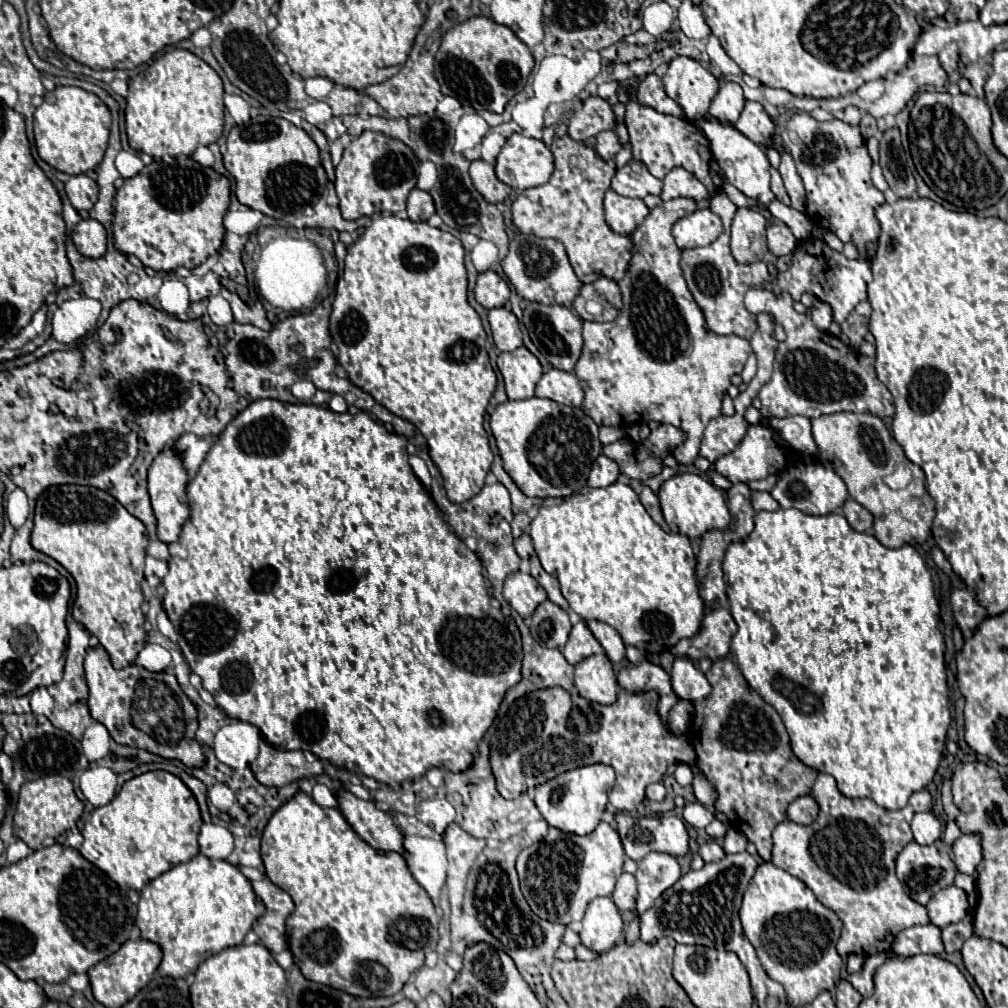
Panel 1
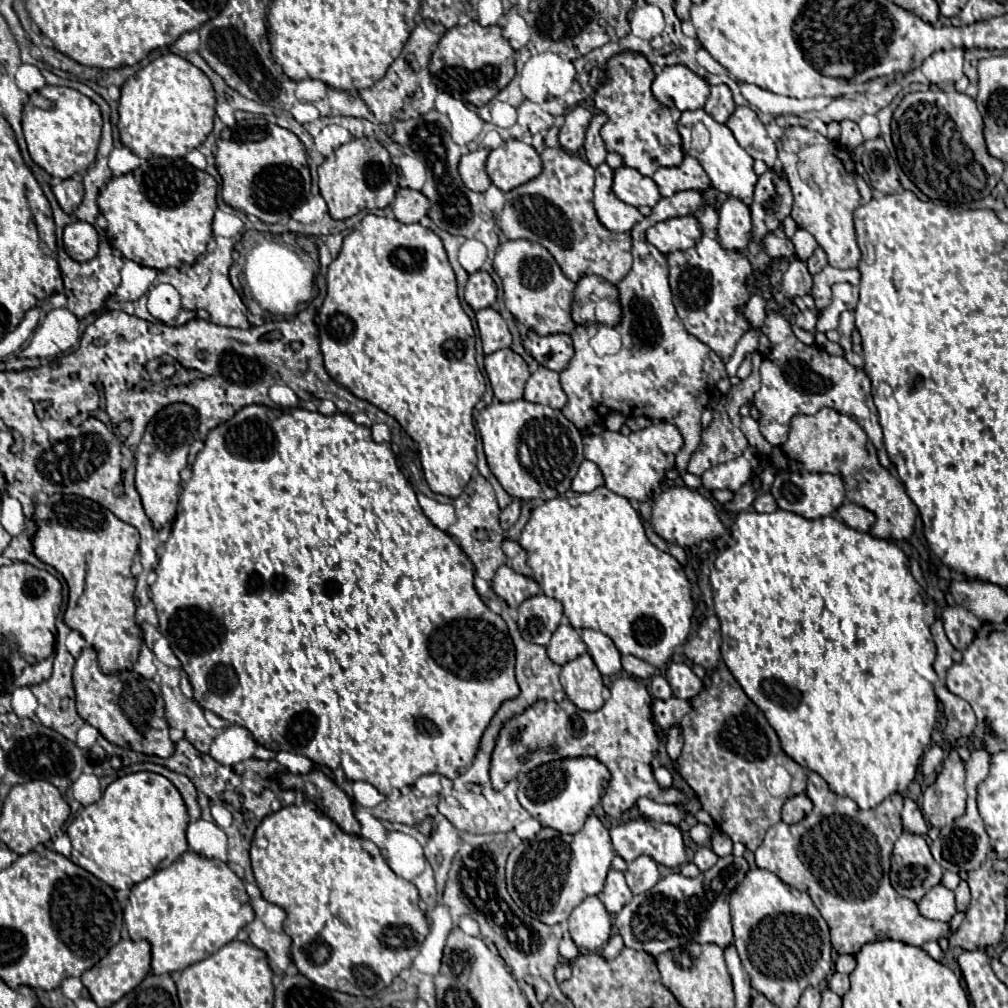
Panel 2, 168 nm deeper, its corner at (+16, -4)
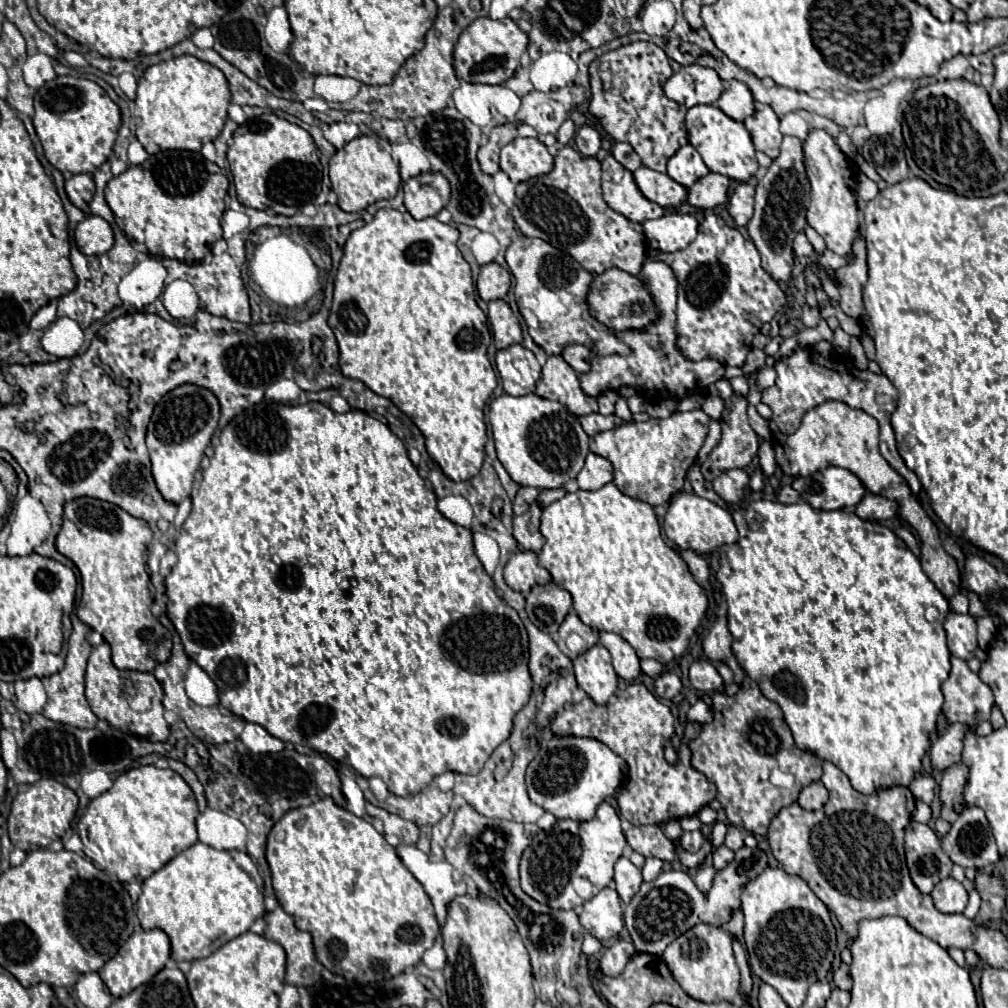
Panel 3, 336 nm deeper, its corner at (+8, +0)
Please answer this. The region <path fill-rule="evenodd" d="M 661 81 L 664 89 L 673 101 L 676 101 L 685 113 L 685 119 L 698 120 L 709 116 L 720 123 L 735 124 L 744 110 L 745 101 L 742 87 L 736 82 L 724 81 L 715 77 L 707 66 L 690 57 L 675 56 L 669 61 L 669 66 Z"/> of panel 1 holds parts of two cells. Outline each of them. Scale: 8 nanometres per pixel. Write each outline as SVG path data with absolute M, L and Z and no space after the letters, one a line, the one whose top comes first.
M675 56L661 81L673 101L685 113L685 119L698 120L708 115L712 98L719 91L720 79L707 66L690 57Z
M720 79L719 91L712 98L708 116L720 123L735 124L745 106L742 87L736 82Z

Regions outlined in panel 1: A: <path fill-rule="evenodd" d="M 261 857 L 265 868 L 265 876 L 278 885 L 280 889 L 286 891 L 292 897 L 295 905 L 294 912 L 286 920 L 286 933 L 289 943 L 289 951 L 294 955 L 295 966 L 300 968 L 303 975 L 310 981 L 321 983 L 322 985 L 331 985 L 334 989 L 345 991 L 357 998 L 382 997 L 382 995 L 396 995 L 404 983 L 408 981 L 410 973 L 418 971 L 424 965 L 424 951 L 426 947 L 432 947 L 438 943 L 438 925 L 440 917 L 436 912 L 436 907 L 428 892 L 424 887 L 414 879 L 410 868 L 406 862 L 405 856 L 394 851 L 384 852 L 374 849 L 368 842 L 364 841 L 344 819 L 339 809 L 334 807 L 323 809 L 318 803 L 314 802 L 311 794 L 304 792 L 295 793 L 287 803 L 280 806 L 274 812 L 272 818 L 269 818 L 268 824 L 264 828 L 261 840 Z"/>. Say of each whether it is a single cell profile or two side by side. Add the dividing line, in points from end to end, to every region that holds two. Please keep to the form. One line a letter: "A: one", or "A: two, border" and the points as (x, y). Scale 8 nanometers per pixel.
A: one

